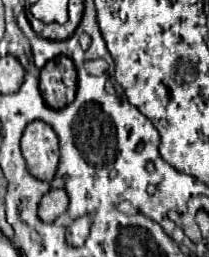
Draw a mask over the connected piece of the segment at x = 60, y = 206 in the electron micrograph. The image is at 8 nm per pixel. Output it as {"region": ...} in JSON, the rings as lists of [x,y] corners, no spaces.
{"region":[[[51,189],[49,193],[43,195],[39,203],[39,219],[45,223],[53,223],[59,215],[67,211],[67,205],[69,205],[69,197],[65,189]]]}

